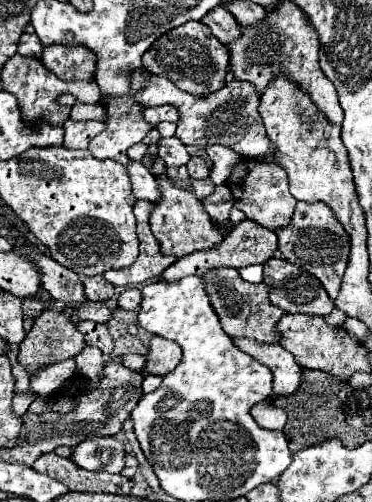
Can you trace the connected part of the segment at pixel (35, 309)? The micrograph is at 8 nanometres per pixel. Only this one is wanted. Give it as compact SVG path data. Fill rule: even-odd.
M25 297L23 299L23 313L25 313L25 317L37 317L43 309L45 309L45 305L39 299L33 299L33 297Z

